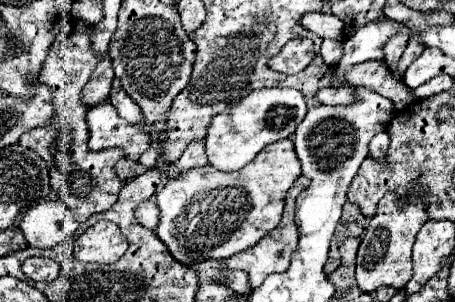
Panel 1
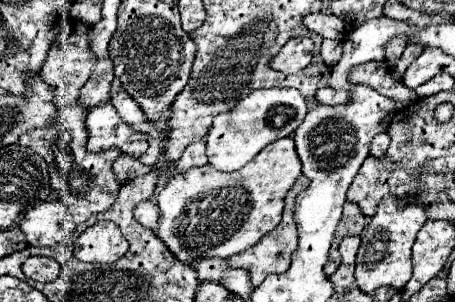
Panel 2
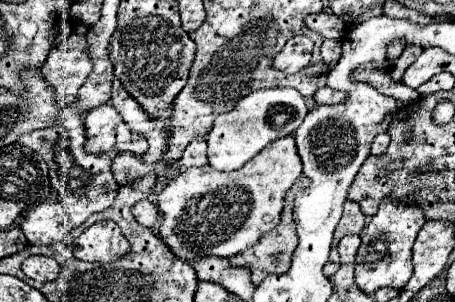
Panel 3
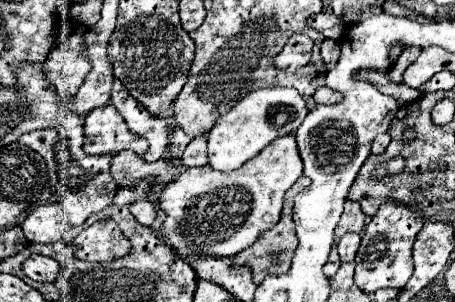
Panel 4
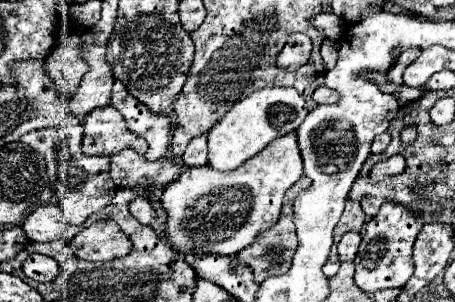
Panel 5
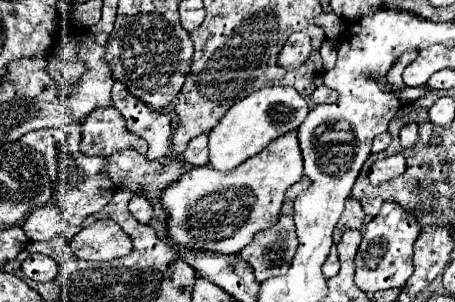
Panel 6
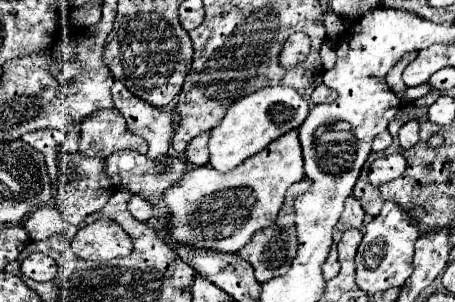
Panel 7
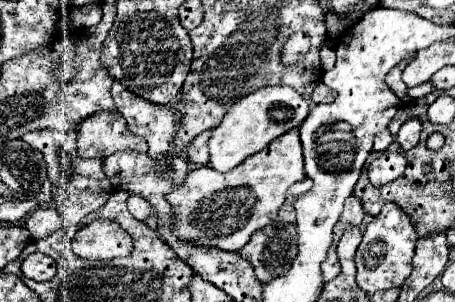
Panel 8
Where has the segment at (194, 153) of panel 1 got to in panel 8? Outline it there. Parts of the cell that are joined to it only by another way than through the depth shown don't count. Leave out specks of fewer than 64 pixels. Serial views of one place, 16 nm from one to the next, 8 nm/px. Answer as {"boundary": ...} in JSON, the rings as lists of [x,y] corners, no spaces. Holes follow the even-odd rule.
{"boundary":[[[206,130],[206,132],[202,132],[200,136],[196,136],[196,138],[188,144],[188,148],[186,148],[186,158],[188,158],[188,162],[198,164],[198,166],[208,164],[208,158],[210,158],[210,154],[208,154],[208,138],[210,138],[210,132]]]}

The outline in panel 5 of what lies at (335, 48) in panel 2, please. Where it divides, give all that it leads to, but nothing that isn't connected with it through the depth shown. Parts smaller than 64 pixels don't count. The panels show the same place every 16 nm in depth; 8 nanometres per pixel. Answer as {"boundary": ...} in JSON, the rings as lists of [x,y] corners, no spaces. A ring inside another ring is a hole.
{"boundary":[[[324,40],[322,42],[322,60],[324,60],[324,64],[326,64],[326,68],[330,70],[334,64],[336,64],[336,60],[338,60],[338,42],[332,42],[332,40]]]}

